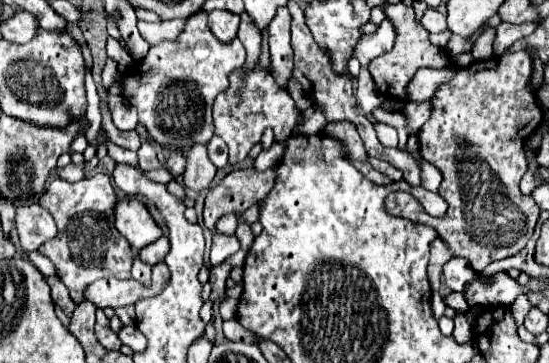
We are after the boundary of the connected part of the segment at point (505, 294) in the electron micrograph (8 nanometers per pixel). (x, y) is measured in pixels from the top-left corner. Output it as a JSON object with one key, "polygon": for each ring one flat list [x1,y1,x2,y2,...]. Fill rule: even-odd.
{"polygon":[[507,273,495,275,495,281,485,287,485,283,479,281,479,277,473,281,471,289,465,291,465,299,469,309,485,307,485,309,495,309,495,307,509,307,517,295,529,293,529,285,521,287,515,279,511,279]]}

